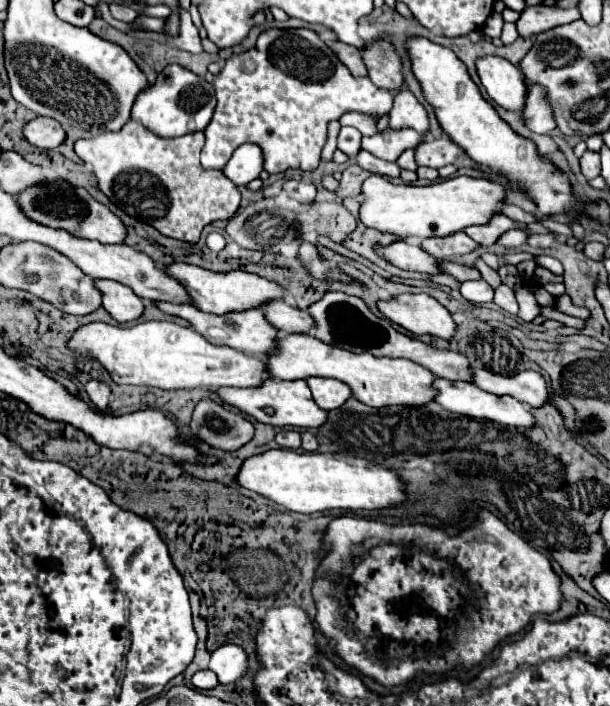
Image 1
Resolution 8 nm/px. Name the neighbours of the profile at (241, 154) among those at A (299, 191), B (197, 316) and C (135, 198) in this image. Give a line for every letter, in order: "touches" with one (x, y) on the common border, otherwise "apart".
A: apart
B: apart
C: touches (229, 179)

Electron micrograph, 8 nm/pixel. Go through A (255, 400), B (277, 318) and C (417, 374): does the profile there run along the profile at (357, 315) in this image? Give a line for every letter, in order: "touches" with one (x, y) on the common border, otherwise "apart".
A: apart
B: touches (312, 319)
C: touches (373, 354)

